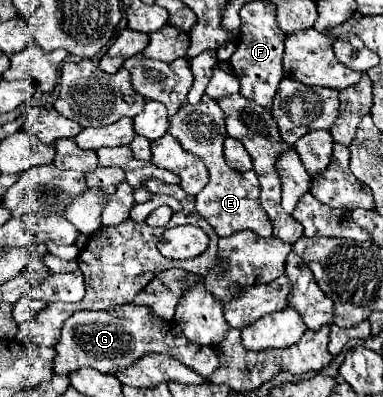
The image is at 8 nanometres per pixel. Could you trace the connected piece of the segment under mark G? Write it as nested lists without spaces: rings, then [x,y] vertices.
[[[120,305],[104,311],[76,311],[62,325],[62,337],[58,341],[54,357],[54,373],[68,375],[72,369],[92,367],[102,373],[116,373],[128,369],[138,357],[146,353],[168,353],[194,373],[208,379],[218,365],[218,357],[212,347],[190,343],[176,323],[156,321],[148,309],[138,305]]]

